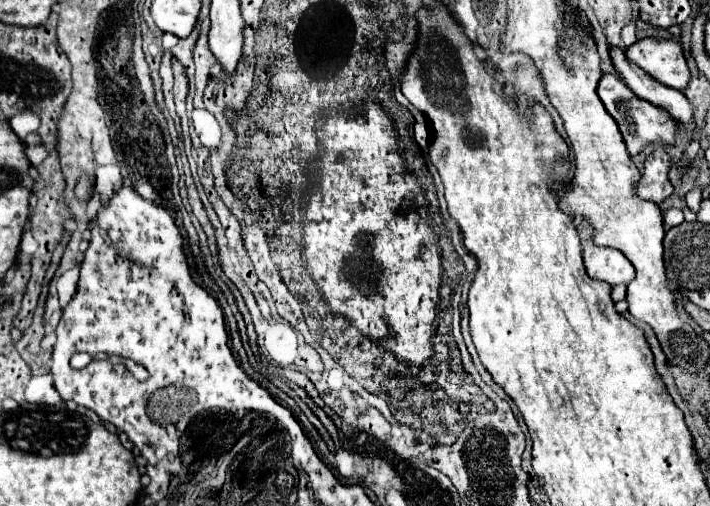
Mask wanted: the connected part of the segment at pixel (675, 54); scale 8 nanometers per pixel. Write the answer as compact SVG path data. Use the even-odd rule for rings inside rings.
M641 39L627 47L627 57L659 83L685 91L689 67L683 49L675 39Z

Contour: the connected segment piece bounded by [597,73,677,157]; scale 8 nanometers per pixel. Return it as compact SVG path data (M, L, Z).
M603 75L597 87L597 93L605 105L605 109L611 113L611 117L617 121L619 131L623 135L623 141L627 145L627 151L631 157L639 155L647 145L651 143L661 143L665 141L667 145L675 143L675 129L677 121L661 107L655 107L653 103L637 97L617 75Z

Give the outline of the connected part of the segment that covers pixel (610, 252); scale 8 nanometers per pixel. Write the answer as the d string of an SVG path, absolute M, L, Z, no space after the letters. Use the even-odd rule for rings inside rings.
M591 239L583 241L583 261L587 275L609 285L629 285L635 277L635 267L621 251L611 247L597 247Z

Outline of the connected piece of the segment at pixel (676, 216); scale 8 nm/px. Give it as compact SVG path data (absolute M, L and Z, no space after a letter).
M667 209L663 219L665 219L665 229L671 229L671 227L683 223L683 211L681 209Z

